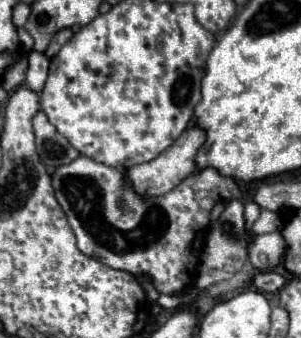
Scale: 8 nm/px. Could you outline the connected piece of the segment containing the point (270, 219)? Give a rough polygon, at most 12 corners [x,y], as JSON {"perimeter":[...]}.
{"perimeter":[[261,211],[253,233],[281,231],[285,221],[279,213]]}

